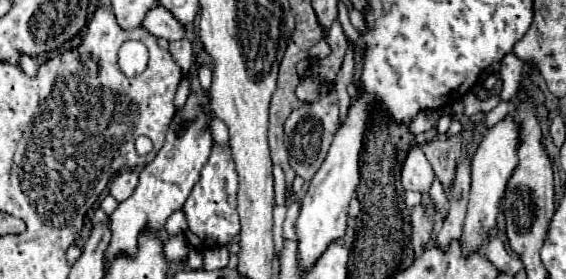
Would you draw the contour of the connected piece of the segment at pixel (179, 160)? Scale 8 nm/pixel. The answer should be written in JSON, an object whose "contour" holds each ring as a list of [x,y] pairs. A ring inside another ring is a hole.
{"contour":[[[199,80],[191,84],[191,92],[187,96],[187,102],[175,112],[169,128],[163,148],[157,152],[155,160],[149,162],[141,174],[139,174],[139,186],[137,190],[119,204],[119,208],[111,214],[111,230],[113,238],[105,252],[107,260],[115,258],[117,254],[125,252],[133,256],[137,252],[137,236],[145,226],[151,226],[155,230],[163,230],[165,220],[175,212],[181,210],[191,188],[197,184],[203,166],[207,164],[213,148],[211,138],[211,96],[201,88]]]}

